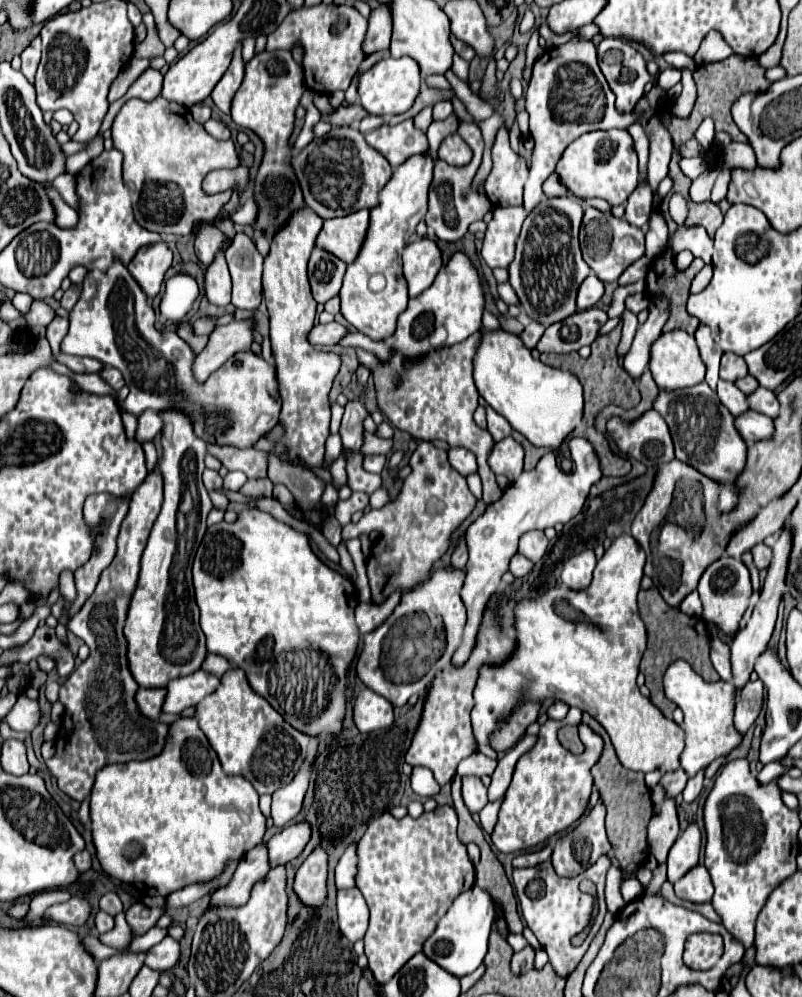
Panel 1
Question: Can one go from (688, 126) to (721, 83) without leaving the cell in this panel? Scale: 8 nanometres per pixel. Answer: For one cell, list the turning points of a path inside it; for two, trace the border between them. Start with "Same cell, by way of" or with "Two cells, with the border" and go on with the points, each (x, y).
Same cell, by way of (703, 107)

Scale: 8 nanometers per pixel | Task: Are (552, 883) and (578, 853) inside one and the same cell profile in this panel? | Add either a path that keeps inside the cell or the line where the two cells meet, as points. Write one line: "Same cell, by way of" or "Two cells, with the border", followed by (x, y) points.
Two cells, with the border (550, 860), (555, 871), (560, 876), (571, 878), (579, 876), (587, 871), (587, 869), (590, 869), (599, 860), (599, 857), (610, 855)

